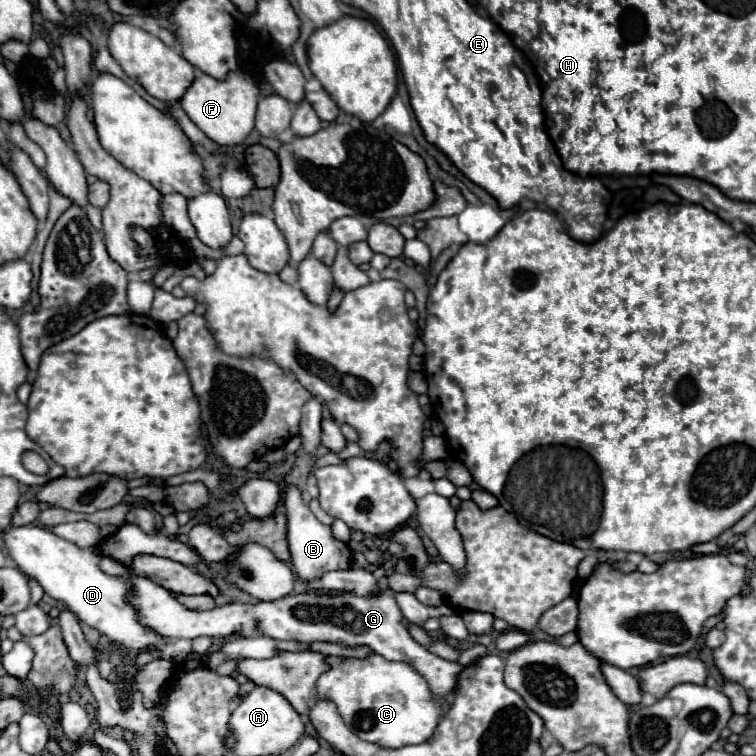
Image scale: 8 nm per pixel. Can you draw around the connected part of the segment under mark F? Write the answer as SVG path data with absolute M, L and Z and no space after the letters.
M245 71L229 73L225 81L217 81L205 73L199 73L187 93L181 99L183 111L189 119L219 145L241 145L253 131L255 111L259 101L259 87Z

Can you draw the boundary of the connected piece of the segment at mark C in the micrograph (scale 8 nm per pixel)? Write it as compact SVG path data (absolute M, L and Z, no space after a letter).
M375 653L365 659L329 657L329 663L331 669L317 679L317 697L335 701L339 715L359 739L385 749L401 749L433 735L441 707L431 699L425 679L411 665L385 661Z

